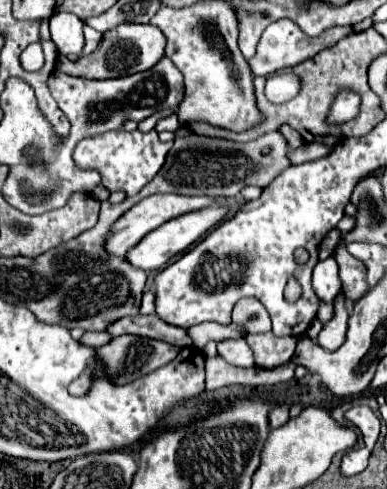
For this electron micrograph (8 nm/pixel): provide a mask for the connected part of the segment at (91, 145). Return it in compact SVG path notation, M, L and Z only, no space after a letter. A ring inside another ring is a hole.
M139 129L135 131L109 131L103 135L95 135L89 139L83 139L79 147L75 147L75 163L83 169L95 169L101 173L101 183L109 193L123 191L125 197L137 195L161 169L165 163L165 155L169 153L171 143L161 143L157 137L157 131L141 133Z

